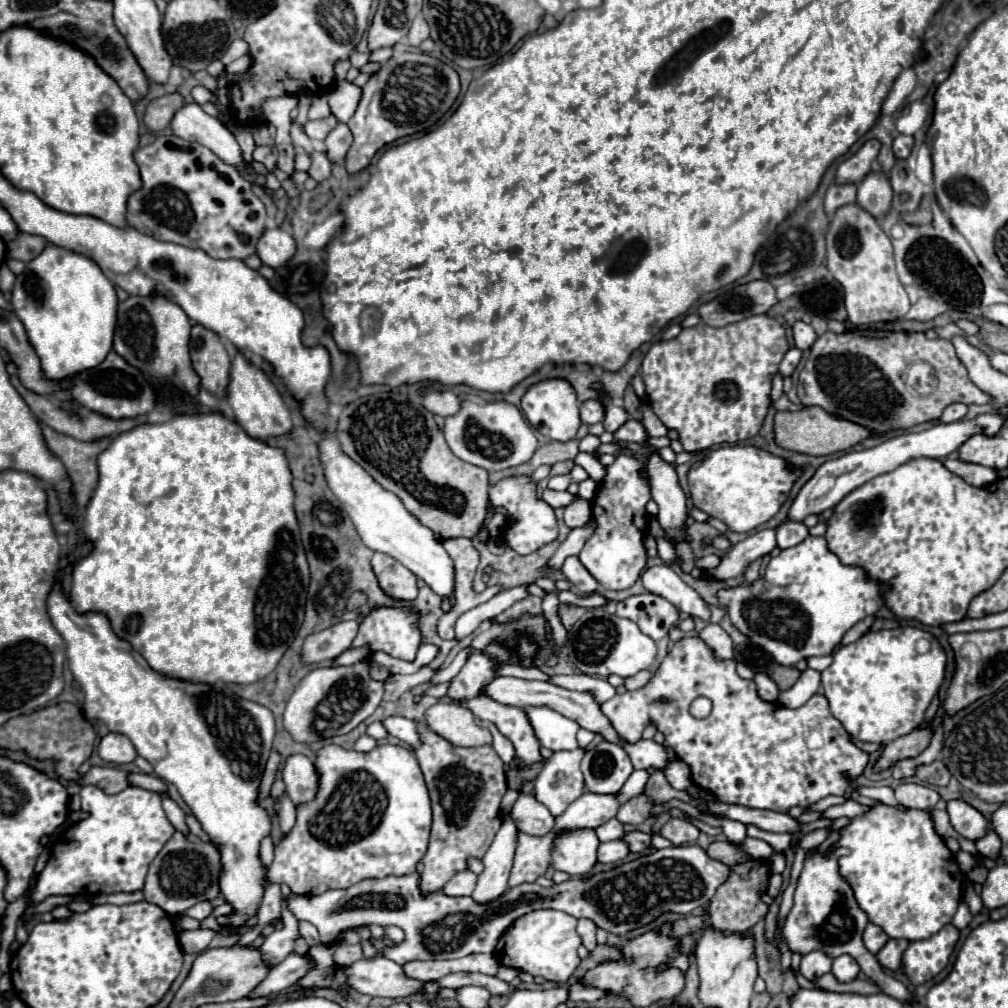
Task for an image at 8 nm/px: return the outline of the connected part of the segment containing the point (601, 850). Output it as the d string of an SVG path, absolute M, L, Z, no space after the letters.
M610 841L600 843L598 847L598 861L600 863L622 863L622 859L630 853L630 847L626 841Z

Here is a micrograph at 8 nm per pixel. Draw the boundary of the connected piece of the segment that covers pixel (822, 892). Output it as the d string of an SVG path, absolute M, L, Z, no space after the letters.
M834 851L832 857L826 857L826 853L818 853L812 857L812 861L804 863L804 871L798 879L798 887L794 893L794 905L782 927L782 939L786 941L792 953L800 955L808 955L812 951L822 951L830 959L840 955L850 955L858 961L862 973L868 979L872 979L886 995L902 1003L916 1003L916 997L908 991L908 987L896 981L894 977L884 975L876 957L870 951L866 951L862 943L862 931L868 925L868 919L866 913L860 911L860 907L854 903L850 885L838 873L838 863L836 863L838 855L842 855L842 851Z

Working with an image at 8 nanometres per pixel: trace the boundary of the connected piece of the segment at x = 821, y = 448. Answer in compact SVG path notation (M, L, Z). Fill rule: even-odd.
M804 407L800 411L778 411L774 417L774 441L782 449L806 453L806 455L832 455L854 447L858 441L866 439L866 431L856 423L846 423L834 415L828 415L820 407Z

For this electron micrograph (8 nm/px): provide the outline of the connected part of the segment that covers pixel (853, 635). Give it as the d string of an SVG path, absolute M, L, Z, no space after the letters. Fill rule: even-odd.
M866 617L866 619L862 619L862 621L858 621L844 637L842 637L842 645L848 645L848 643L854 643L854 641L858 641L868 629L870 629L870 625L872 625L872 621L874 621L874 617Z

